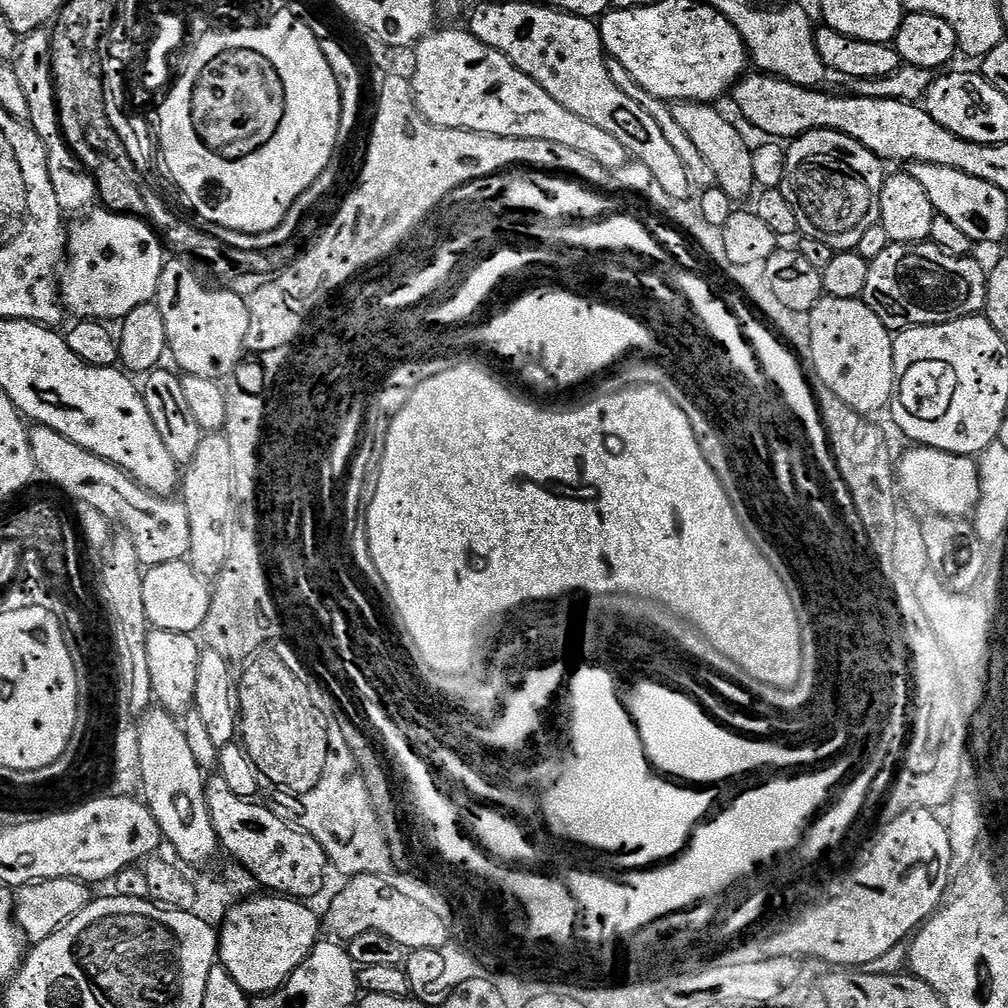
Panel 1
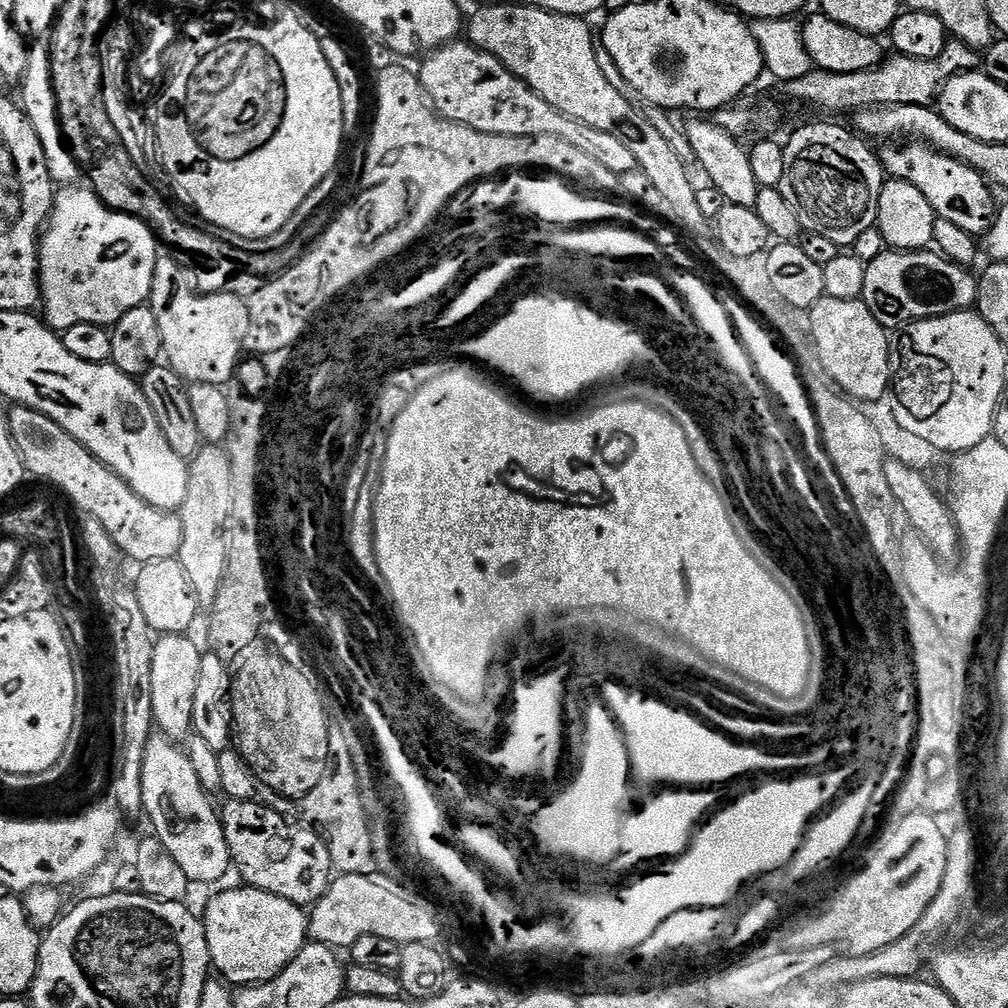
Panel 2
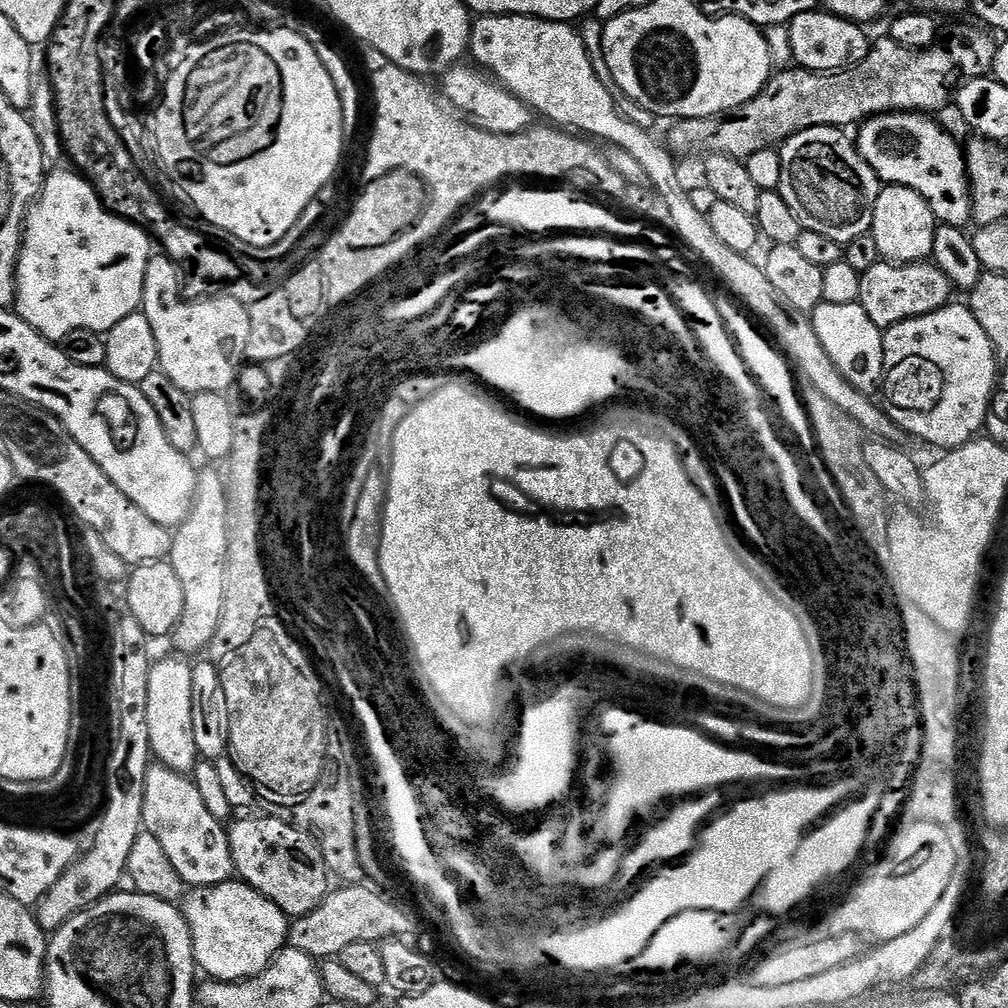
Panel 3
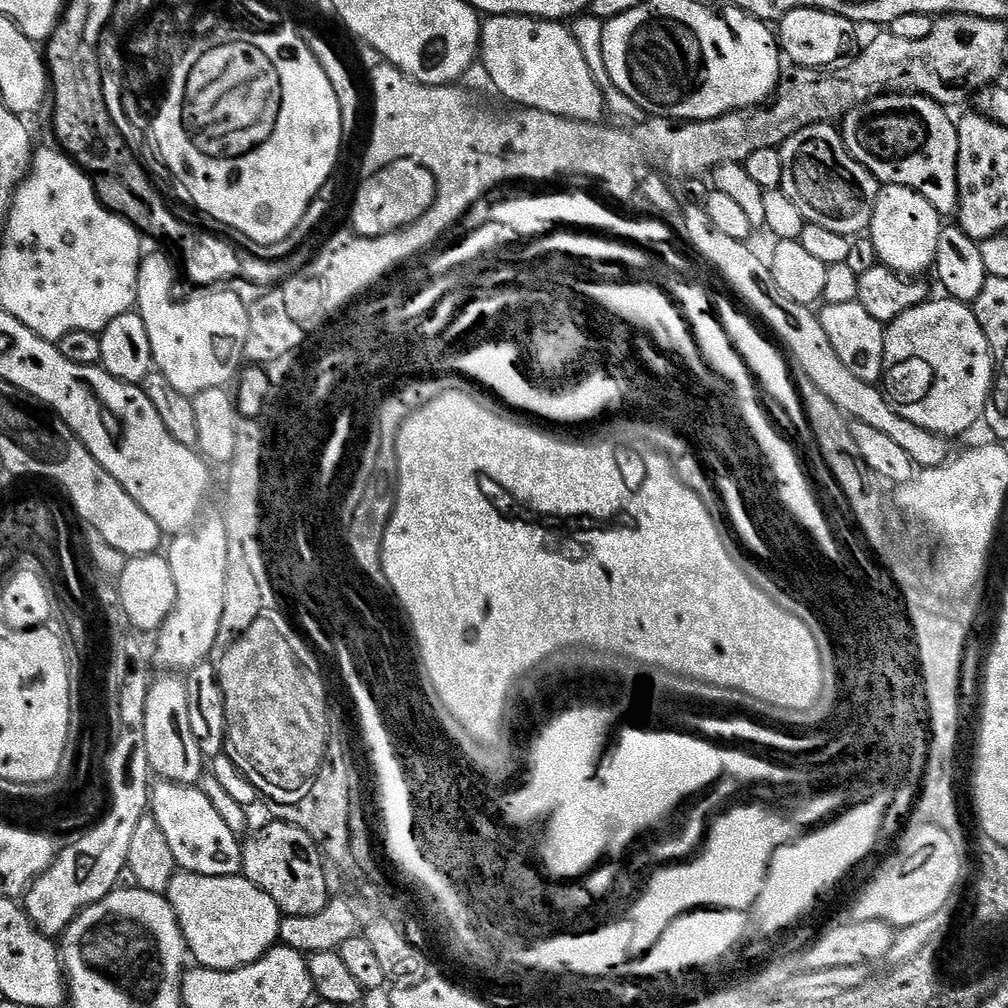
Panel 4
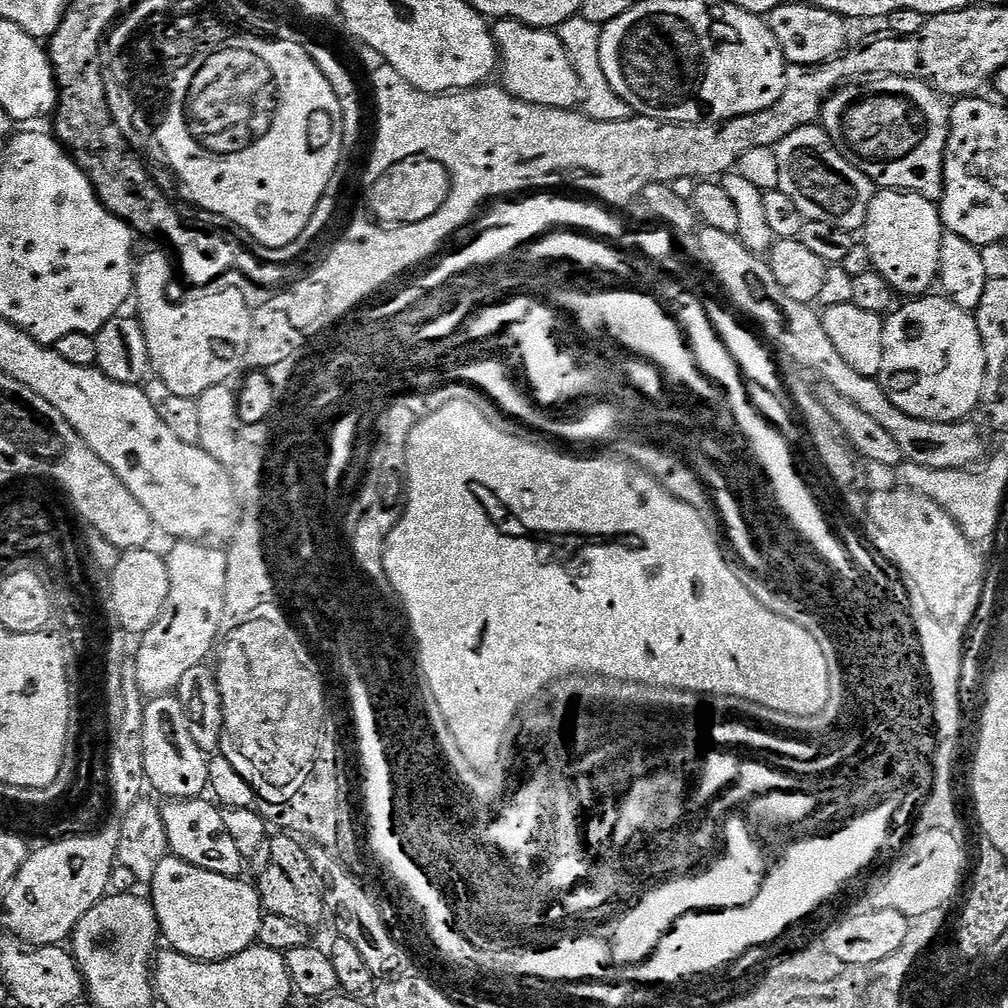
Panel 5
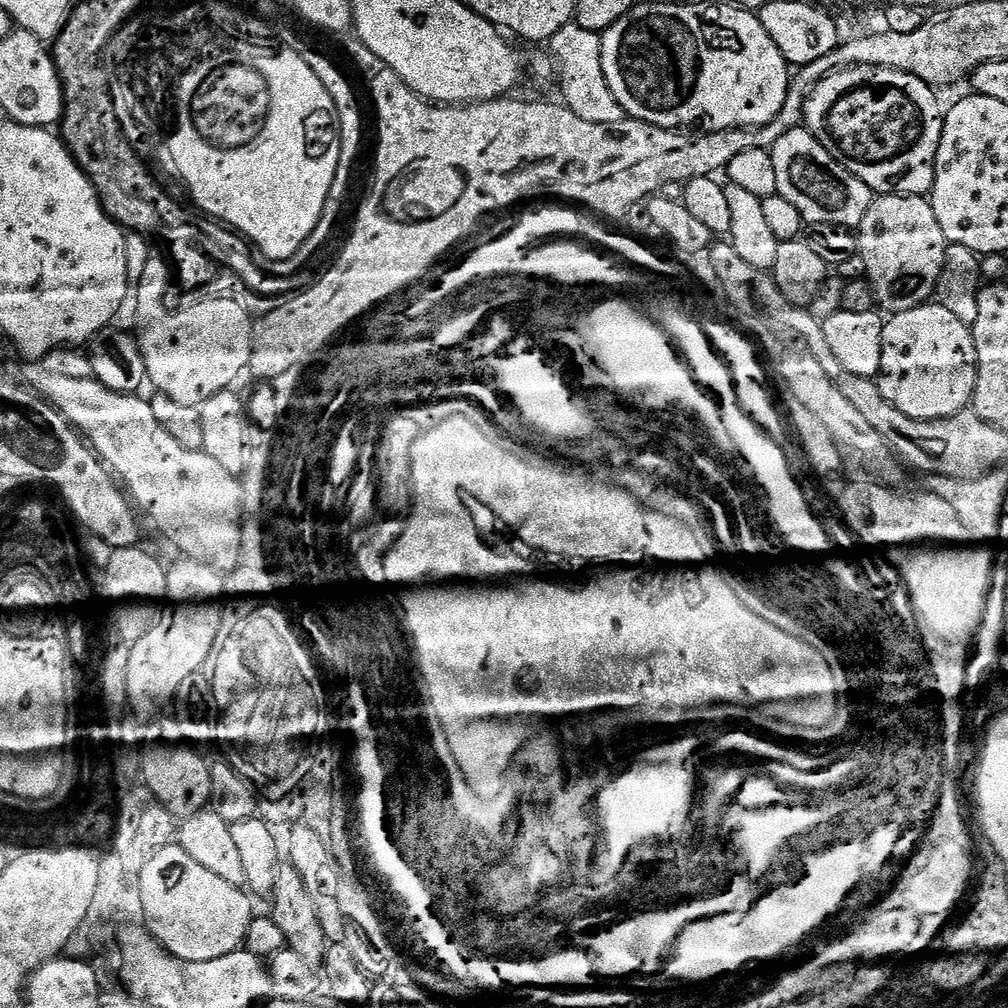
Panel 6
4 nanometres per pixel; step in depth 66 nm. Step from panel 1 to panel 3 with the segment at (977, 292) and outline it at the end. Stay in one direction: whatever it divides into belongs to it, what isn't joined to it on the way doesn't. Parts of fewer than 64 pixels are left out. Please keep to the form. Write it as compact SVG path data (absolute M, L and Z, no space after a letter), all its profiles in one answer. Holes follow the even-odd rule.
M881 262L870 266L870 270L862 274L859 304L866 310L866 314L870 314L870 322L874 322L881 330L887 330L898 322L906 322L910 318L946 307L953 299L952 292L954 285L950 278L934 262Z

